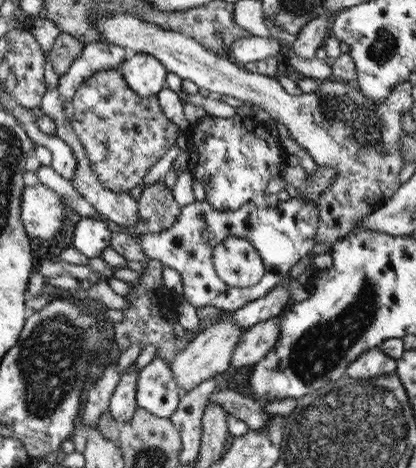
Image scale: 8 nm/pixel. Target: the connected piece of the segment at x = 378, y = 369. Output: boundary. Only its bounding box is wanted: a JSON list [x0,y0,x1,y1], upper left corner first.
[346,347,397,379]

